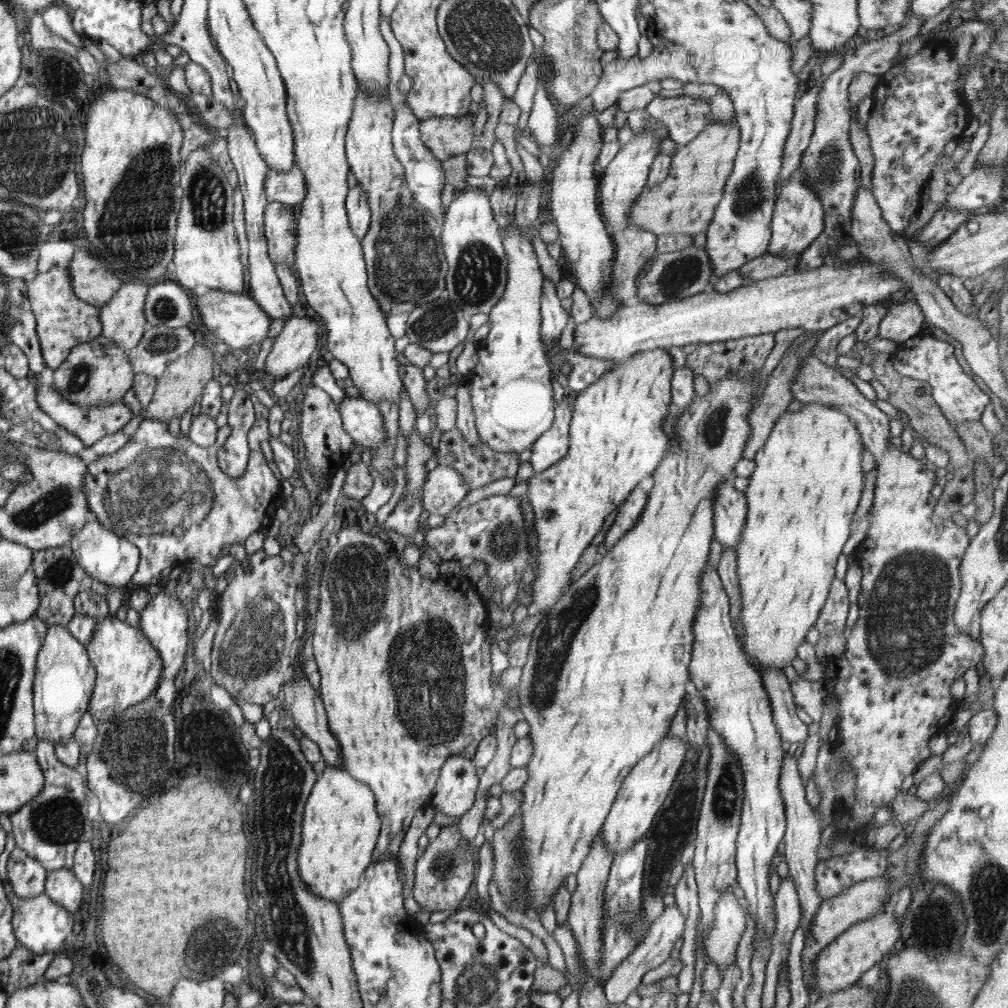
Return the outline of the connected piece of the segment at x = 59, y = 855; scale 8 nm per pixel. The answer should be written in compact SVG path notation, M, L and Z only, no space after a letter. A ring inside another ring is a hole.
M40 740L34 753L45 772L46 783L31 802L10 816L15 844L34 861L40 862L47 872L71 869L79 845L92 840L92 820L88 818L88 796L84 792L84 780L78 774L79 768L58 762L55 743L52 741Z

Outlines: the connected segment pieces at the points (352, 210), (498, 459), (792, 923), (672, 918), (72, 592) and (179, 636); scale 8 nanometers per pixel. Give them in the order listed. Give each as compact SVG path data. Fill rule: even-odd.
M357 184L348 191L345 207L352 232L358 239L364 239L371 223L367 192Z
M458 428L450 431L444 431L440 435L440 444L436 448L436 462L440 466L451 466L456 472L459 472L465 480L465 486L468 490L482 488L489 482L500 480L501 478L510 478L518 472L519 459L518 453L503 453L488 448L488 444L480 443L481 456L483 460L475 453L475 449L464 440Z
M790 876L782 879L778 893L773 899L775 912L775 933L772 941L786 944L790 948L792 935L801 919L799 894Z
M676 904L673 907L666 907L664 914L656 918L656 922L652 923L649 932L643 938L643 941L624 959L620 966L612 972L612 977L608 979L608 983L603 987L604 994L610 1004L626 1004L625 998L628 998L632 992L641 984L646 971L659 967L669 956L674 948L674 943L683 936L685 931L686 918L684 914L678 910Z
M69 544L54 547L51 550L36 551L36 572L40 572L39 592L44 592L44 604L40 604L40 620L45 620L49 626L60 625L66 627L74 618L75 605L74 598L79 592L92 591L105 596L109 618L115 618L118 608L122 606L122 600L127 598L121 587L112 587L109 584L96 581L78 563Z
M161 585L147 606L140 611L139 618L138 626L151 640L156 652L159 652L160 657L163 658L164 667L160 682L171 676L176 676L178 670L184 664L184 656L186 656L186 650L188 650L186 648L188 646L188 616L186 616L186 610L180 604L180 599L175 595L175 592L168 593Z

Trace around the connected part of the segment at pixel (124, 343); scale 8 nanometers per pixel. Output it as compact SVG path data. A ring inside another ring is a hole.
M124 284L110 302L100 307L101 334L116 341L126 353L140 342L148 329L145 316L148 294L148 286L144 284Z

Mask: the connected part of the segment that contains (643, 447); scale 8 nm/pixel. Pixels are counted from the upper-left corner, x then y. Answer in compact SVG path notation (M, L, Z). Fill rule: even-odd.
M655 348L652 350L647 350L644 352L639 352L637 355L631 356L627 361L620 361L614 365L614 370L610 370L608 374L604 374L598 382L592 383L590 388L582 390L578 394L571 395L572 404L572 416L570 424L570 444L566 456L551 466L548 470L544 472L534 473L529 478L529 489L526 494L529 498L529 502L534 510L535 515L535 530L538 533L538 549L536 550L536 561L538 562L538 567L534 568L536 571L535 579L530 584L532 587L532 603L527 607L528 614L534 616L538 614L540 610L548 612L556 601L560 600L562 596L566 595L569 586L572 584L571 572L575 568L575 564L578 562L582 553L588 548L588 545L593 541L594 536L600 532L602 528L602 523L604 518L608 516L613 510L616 510L630 494L632 494L632 489L642 482L643 478L651 476L657 464L663 459L665 452L667 451L668 438L662 430L662 425L664 425L664 420L668 416L668 409L670 409L671 403L671 381L673 373L675 372L672 368L672 355L669 353L668 349Z

